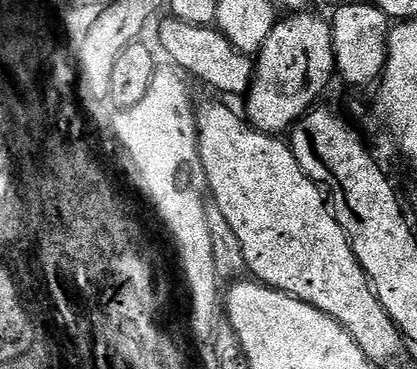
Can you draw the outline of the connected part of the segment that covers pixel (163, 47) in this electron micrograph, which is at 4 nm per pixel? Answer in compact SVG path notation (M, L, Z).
M175 18L161 23L159 51L169 56L179 71L232 96L243 97L252 87L254 60L249 53L239 52L216 26L194 26Z

